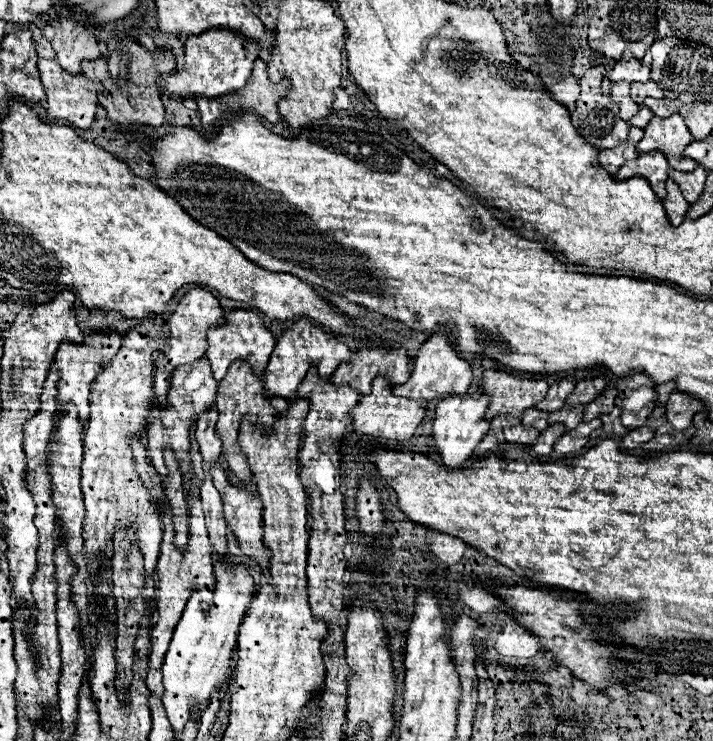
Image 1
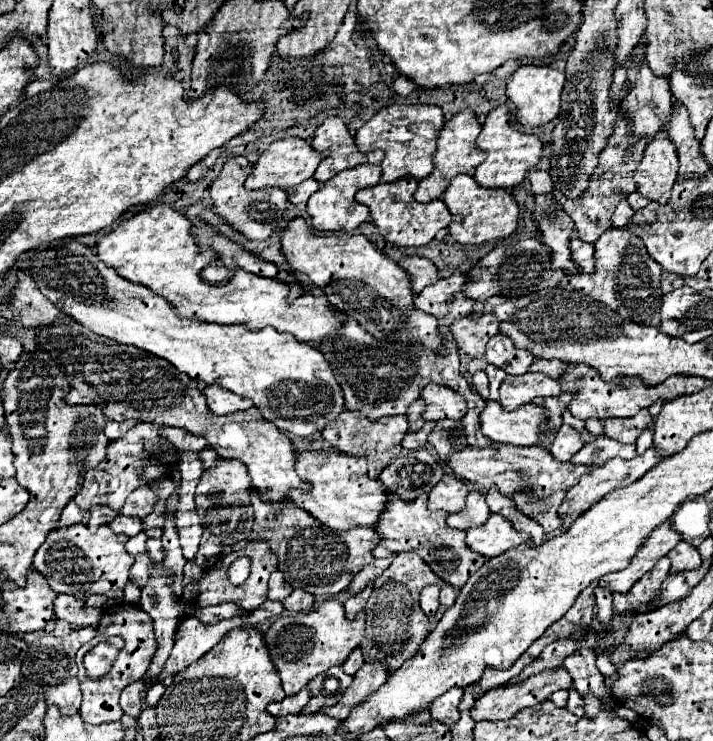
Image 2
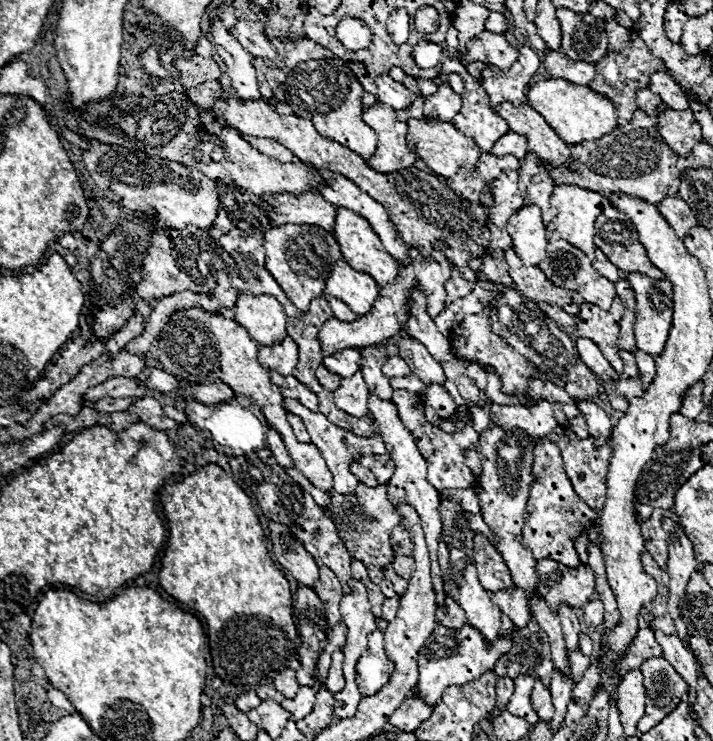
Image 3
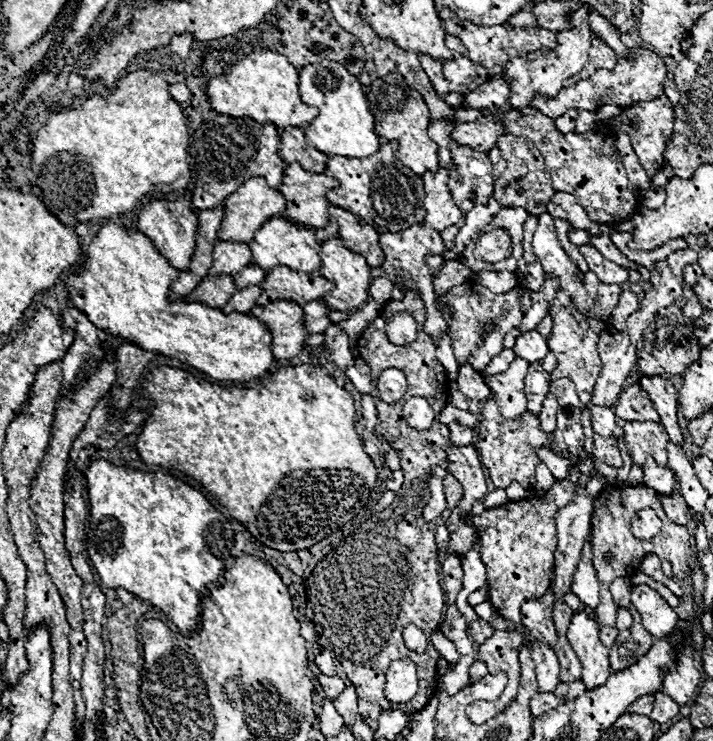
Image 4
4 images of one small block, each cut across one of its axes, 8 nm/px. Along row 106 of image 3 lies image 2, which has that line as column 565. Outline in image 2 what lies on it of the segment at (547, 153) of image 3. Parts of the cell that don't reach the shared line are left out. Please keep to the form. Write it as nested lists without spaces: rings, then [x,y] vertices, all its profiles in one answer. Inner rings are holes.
[[[650,448],[650,450],[646,450],[642,456],[636,456],[636,458],[632,458],[632,460],[612,458],[612,460],[608,460],[608,462],[606,462],[604,466],[600,466],[600,468],[590,468],[590,474],[582,476],[580,484],[576,484],[574,488],[570,488],[570,490],[566,492],[566,498],[564,498],[562,506],[560,506],[560,518],[564,518],[562,530],[568,530],[568,526],[572,526],[572,522],[574,522],[580,514],[584,514],[586,510],[590,510],[590,508],[592,508],[598,500],[602,500],[608,492],[612,492],[614,488],[622,488],[622,486],[628,486],[628,484],[636,482],[636,480],[642,478],[650,468],[654,468],[660,460],[662,460],[662,458],[654,452],[654,448]]]

